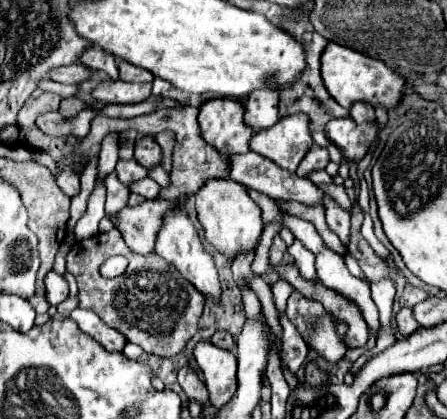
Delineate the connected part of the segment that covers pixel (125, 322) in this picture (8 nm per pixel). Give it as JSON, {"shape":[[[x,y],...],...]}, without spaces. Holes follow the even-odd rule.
{"shape":[[[116,229],[76,241],[68,251],[68,271],[78,281],[78,307],[98,313],[104,323],[118,329],[130,343],[140,345],[146,353],[174,357],[198,331],[198,321],[204,309],[200,293],[182,279],[176,267],[160,259],[156,253],[148,257],[132,253]],[[112,255],[124,255],[130,261],[120,283],[112,283],[98,273],[100,263]]]}

